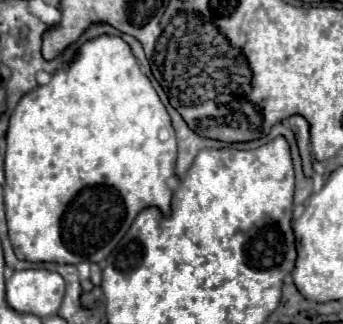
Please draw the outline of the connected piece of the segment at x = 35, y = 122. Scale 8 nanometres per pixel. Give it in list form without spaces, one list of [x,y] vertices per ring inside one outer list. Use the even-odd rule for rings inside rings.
[[[100,36],[98,40],[86,42],[80,50],[76,60],[70,64],[68,70],[58,70],[50,84],[46,86],[36,86],[36,90],[28,92],[22,96],[18,102],[16,110],[10,116],[10,126],[8,126],[8,136],[6,136],[6,182],[4,182],[4,202],[6,202],[6,222],[8,222],[8,234],[10,242],[14,248],[14,254],[18,260],[26,262],[56,262],[56,264],[80,264],[80,262],[94,262],[100,264],[102,260],[108,258],[108,254],[116,248],[116,244],[124,238],[128,232],[130,224],[134,218],[146,210],[146,208],[158,208],[164,216],[170,214],[170,200],[172,200],[172,190],[168,188],[168,180],[174,174],[174,164],[176,164],[176,136],[174,128],[170,124],[170,116],[160,102],[156,90],[152,88],[150,80],[140,72],[138,60],[132,56],[130,46],[118,38],[118,36]]]

